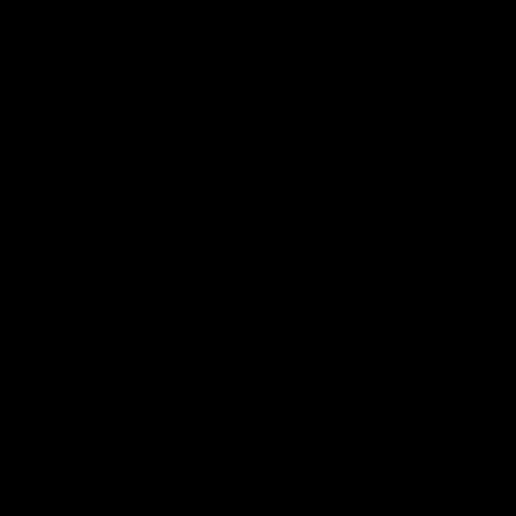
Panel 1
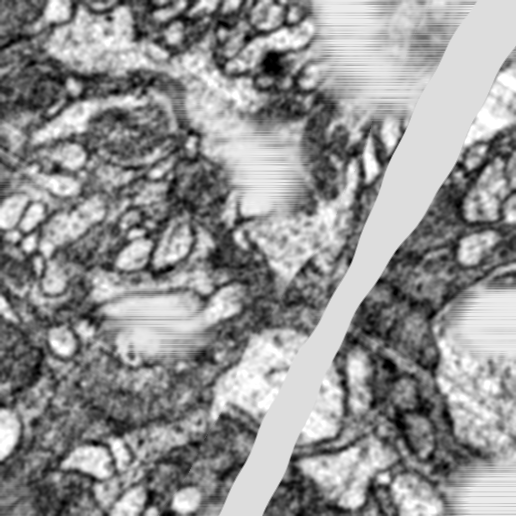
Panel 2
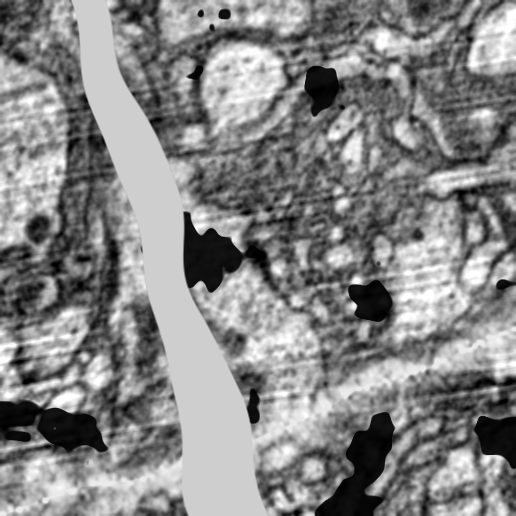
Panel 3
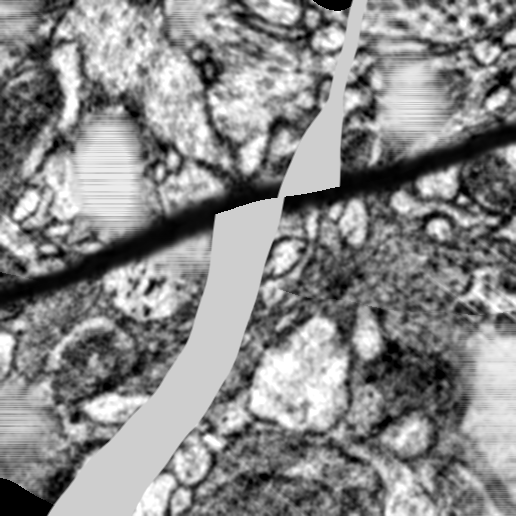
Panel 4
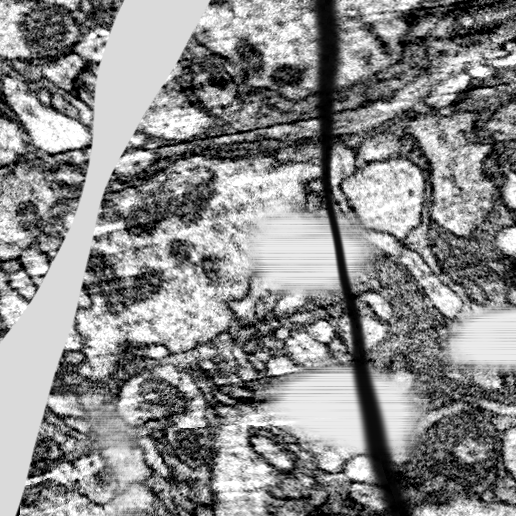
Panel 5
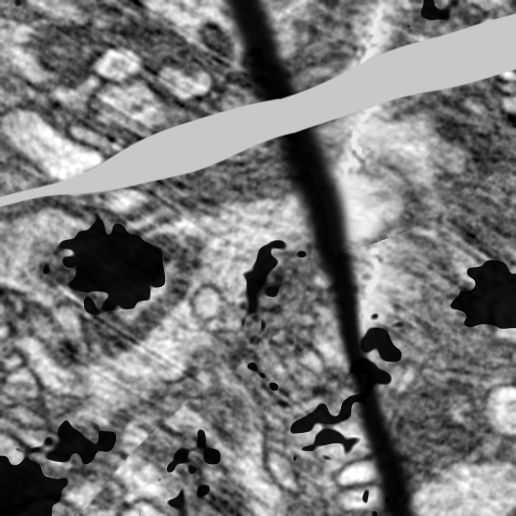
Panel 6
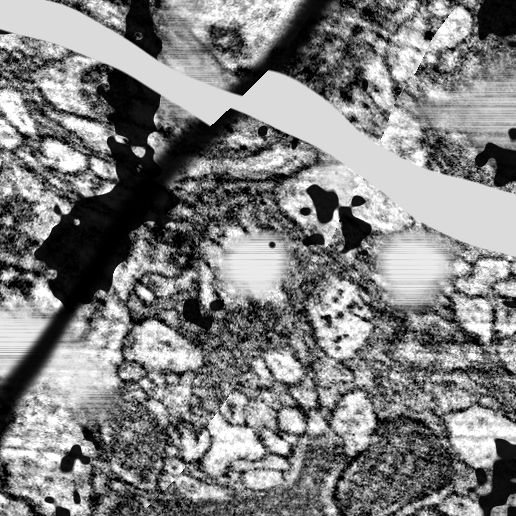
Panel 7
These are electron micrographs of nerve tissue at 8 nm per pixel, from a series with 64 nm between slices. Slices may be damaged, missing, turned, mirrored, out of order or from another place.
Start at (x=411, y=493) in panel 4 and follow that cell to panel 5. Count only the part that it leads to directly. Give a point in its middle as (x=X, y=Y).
(x=445, y=95)

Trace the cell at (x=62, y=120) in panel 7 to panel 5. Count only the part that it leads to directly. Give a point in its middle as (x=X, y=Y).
(x=161, y=111)

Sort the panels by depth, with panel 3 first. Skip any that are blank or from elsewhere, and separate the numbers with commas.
3, 5, 6, 2, 7, 4

